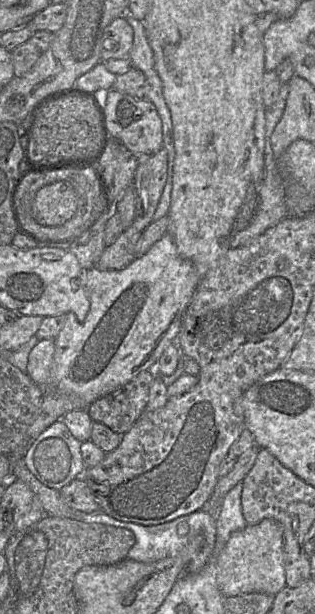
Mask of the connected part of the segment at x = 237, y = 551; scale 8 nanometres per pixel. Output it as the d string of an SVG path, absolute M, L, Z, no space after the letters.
M263 519L256 525L247 525L243 530L234 532L217 556L216 565L217 585L225 597L247 593L266 593L275 597L286 586L282 526L273 519Z

